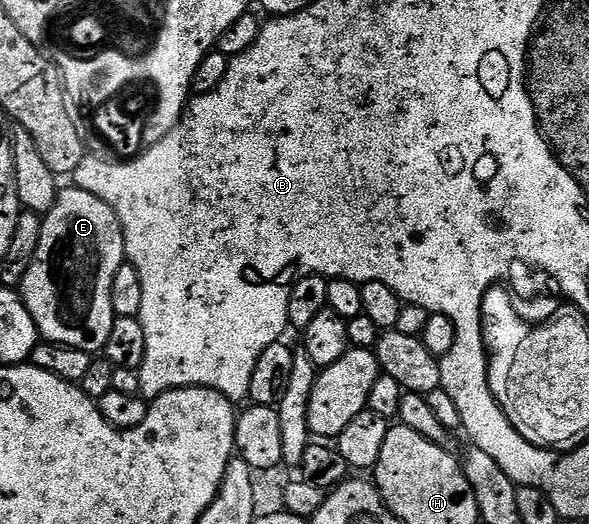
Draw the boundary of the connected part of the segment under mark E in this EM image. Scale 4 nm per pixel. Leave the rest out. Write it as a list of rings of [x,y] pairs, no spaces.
[[[68,185],[60,190],[53,209],[42,216],[42,221],[41,245],[37,245],[33,265],[29,265],[29,273],[25,273],[23,278],[23,304],[29,309],[35,328],[46,342],[92,353],[102,352],[117,318],[111,300],[111,286],[115,274],[125,263],[123,227],[119,218],[109,205],[105,205],[105,201],[101,201],[101,197],[93,197],[93,193]]]

